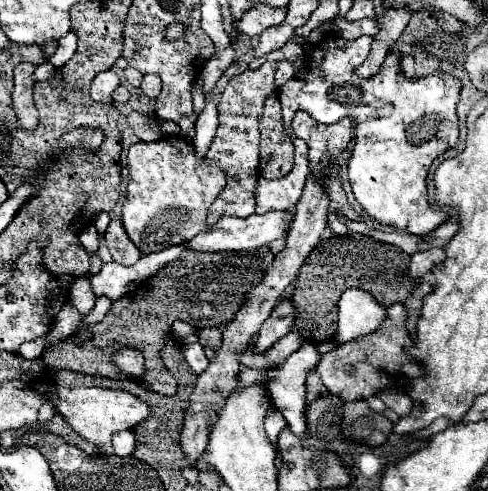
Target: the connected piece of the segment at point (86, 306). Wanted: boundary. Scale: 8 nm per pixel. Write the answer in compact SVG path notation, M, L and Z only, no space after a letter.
M77 278L73 282L73 286L71 286L69 296L71 296L73 304L79 304L79 314L81 316L89 314L93 310L93 306L95 306L95 296L93 296L93 292L89 288L89 280L87 278Z

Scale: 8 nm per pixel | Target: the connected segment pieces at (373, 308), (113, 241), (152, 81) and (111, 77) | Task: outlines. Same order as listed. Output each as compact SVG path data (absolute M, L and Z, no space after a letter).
M351 288L341 296L339 312L341 332L337 336L337 342L341 344L375 332L387 316L387 308L361 288Z
M113 218L105 230L105 242L111 250L111 256L115 262L123 264L123 266L133 266L139 258L141 258L141 252L137 252L135 244L129 240L121 220Z
M147 74L147 76L143 78L143 82L141 82L139 88L141 88L141 92L143 92L145 96L155 98L155 96L161 92L161 80L159 80L157 74Z
M105 70L97 74L91 82L91 98L95 102L113 102L111 94L120 85L120 80L113 70Z

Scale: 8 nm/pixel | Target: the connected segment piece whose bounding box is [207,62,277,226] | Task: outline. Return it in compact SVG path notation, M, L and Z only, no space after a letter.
M265 62L257 70L245 70L243 74L231 78L221 100L219 100L219 128L213 136L207 158L215 164L221 164L221 170L227 172L227 186L217 196L215 204L209 208L207 224L213 226L221 216L241 216L247 218L255 214L253 192L259 180L259 128L257 118L261 114L263 102L275 92L275 62Z

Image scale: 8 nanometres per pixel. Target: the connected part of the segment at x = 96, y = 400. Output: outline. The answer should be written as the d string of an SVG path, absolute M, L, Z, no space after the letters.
M47 380L47 384L53 386L51 402L53 402L55 410L67 420L67 424L73 430L77 430L81 436L85 436L95 446L103 448L101 454L107 454L107 456L113 454L111 436L115 432L133 428L135 424L145 420L145 416L149 416L147 404L123 390L107 390L107 388L73 388L73 390L69 390L69 388L55 386L51 380Z

